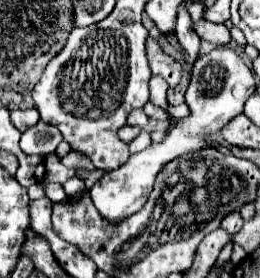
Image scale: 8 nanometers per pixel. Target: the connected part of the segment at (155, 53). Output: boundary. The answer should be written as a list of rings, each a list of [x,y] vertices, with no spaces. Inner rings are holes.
[[[154,38],[146,40],[146,52],[148,52],[148,62],[152,68],[154,76],[162,76],[170,88],[176,88],[182,80],[182,64],[176,62],[170,54],[166,54],[160,44]]]

